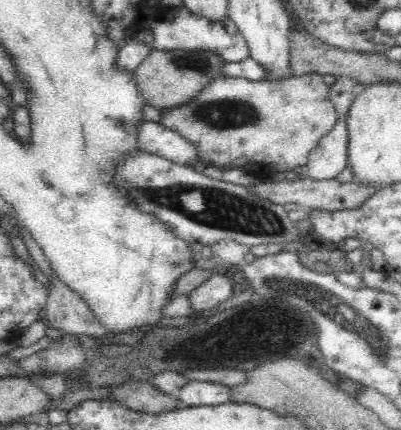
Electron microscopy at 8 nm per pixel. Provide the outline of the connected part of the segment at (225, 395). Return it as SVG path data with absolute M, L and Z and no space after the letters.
M190 381L179 390L176 398L186 407L232 402L230 388L213 382Z

